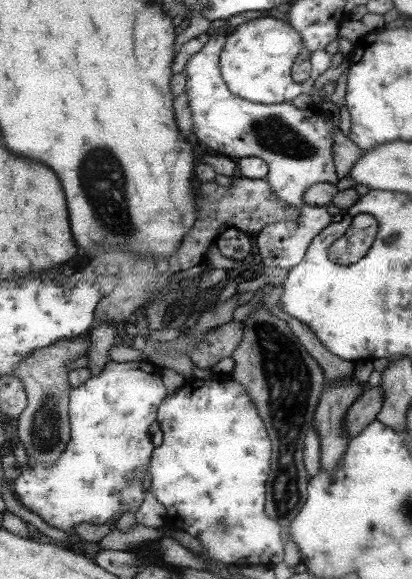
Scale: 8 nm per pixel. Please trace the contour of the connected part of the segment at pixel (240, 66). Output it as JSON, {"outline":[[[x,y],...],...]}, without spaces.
{"outline":[[[263,16],[247,21],[225,37],[224,48],[220,52],[220,74],[229,91],[249,102],[279,104],[289,102],[299,94],[314,93],[312,87],[315,79],[332,66],[332,56],[325,50],[313,50],[309,77],[301,83],[295,83],[289,75],[289,69],[303,47],[303,38],[289,23],[273,17]]]}

